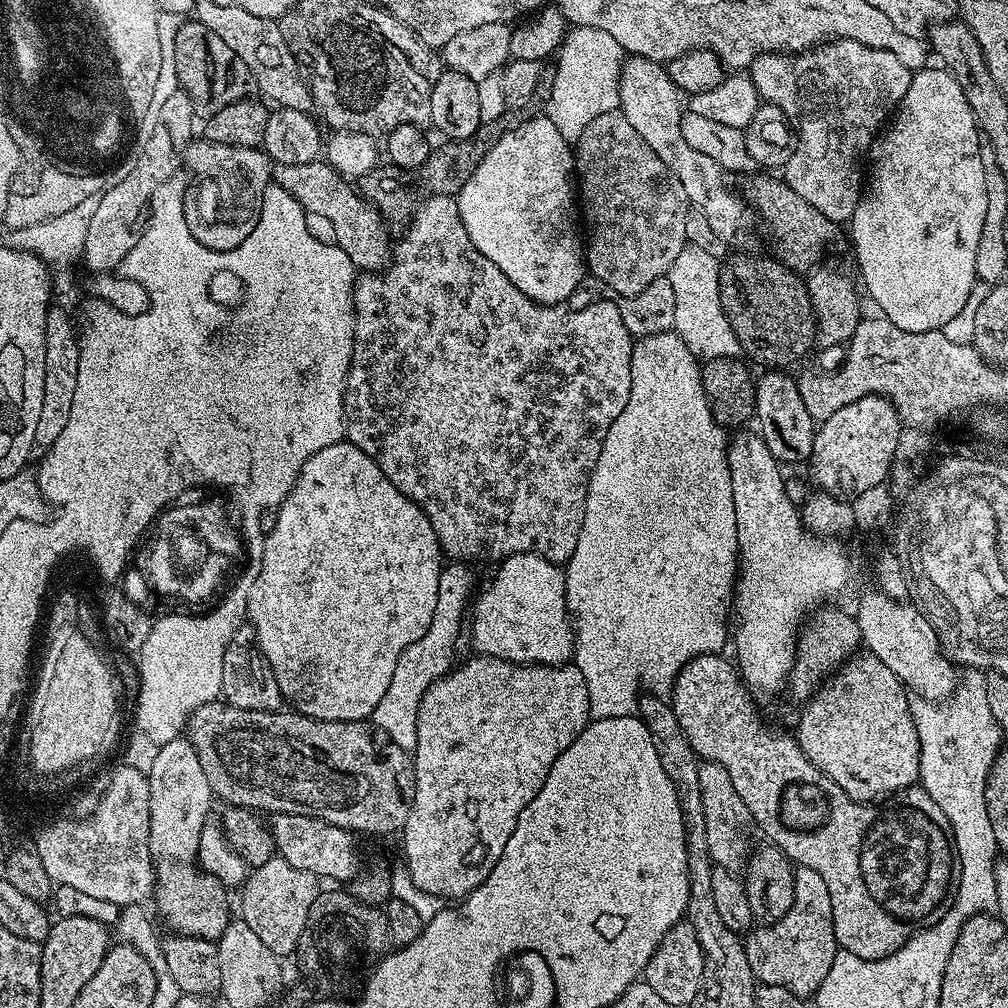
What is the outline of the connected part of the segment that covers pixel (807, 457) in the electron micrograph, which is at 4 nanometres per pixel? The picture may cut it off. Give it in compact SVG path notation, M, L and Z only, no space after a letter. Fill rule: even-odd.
M764 370L755 377L756 381L756 415L755 423L760 423L758 435L770 446L770 454L781 465L800 464L811 461L814 450L816 428L810 418L810 410L802 402L800 385L797 377L787 376L784 370Z

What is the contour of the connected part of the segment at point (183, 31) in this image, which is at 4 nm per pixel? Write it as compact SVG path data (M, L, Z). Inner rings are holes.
M195 18L183 21L174 39L174 61L179 87L188 95L193 113L197 117L207 118L218 114L226 106L245 99L249 95L248 84L253 83L250 70L238 54L214 30L206 30L202 22Z

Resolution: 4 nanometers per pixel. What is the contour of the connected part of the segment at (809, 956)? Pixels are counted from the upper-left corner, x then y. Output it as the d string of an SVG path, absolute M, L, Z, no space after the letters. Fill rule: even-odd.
M796 868L794 902L790 910L776 924L753 927L744 940L744 949L752 975L761 985L785 987L791 994L815 997L838 950L830 890L826 890L826 882L822 882L818 870Z

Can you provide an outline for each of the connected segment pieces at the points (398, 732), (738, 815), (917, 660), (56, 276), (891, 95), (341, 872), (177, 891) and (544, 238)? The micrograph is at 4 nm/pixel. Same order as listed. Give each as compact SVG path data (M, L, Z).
M452 562L441 571L438 582L438 606L434 606L434 619L430 622L430 630L414 642L414 646L406 646L402 650L402 658L398 658L398 666L394 666L394 678L390 678L390 687L382 702L374 706L370 720L377 729L388 732L387 739L397 744L404 752L415 753L418 730L418 706L422 702L422 694L440 677L448 675L453 667L452 655L456 652L456 639L460 636L460 623L464 620L464 611L468 608L468 598L472 594L472 572L467 563Z
M705 760L701 763L698 786L702 790L702 814L706 822L708 856L715 867L724 868L733 874L739 873L747 865L748 858L754 851L754 821L750 810L742 802L738 790L734 790L734 782L730 782L726 766L718 766L718 762Z
M872 590L861 600L854 615L865 649L893 670L911 693L937 702L945 701L952 695L958 683L957 669L940 650L934 628L915 605L900 603L882 591Z
M97 192L81 204L74 206L72 210L58 214L56 219L50 219L35 226L9 229L5 233L7 235L4 240L5 247L38 256L45 263L53 266L53 293L59 303L66 304L70 298L74 276L71 268L75 261L77 263L83 257L87 231L90 230L91 219L94 218L95 211L99 209L101 202L102 192Z
M830 40L807 52L798 52L795 54L761 52L752 62L750 75L754 86L758 90L761 101L778 106L778 110L782 110L782 114L788 119L788 123L794 126L795 144L790 158L784 163L782 169L784 183L790 186L790 190L794 190L794 194L798 194L798 198L806 198L806 202L810 202L810 206L814 206L814 210L821 212L827 220L833 220L837 226L843 225L843 220L844 223L851 221L854 210L858 206L862 195L860 163L865 163L866 153L871 148L873 140L877 139L878 132L876 132L876 127L880 123L883 125L889 119L893 109L903 101L906 90L912 81L912 73L913 69L902 66L902 62L898 62L898 58L894 58L894 54L886 54L886 50L874 50L870 46L862 46L862 42L854 42L853 40Z
M278 812L271 817L270 827L279 859L290 862L290 866L297 870L306 870L321 881L344 882L351 882L361 871L360 852L356 849L357 837L342 826L334 826L330 822L322 822L322 818L310 818L306 814Z
M186 738L179 740L171 740L165 744L159 745L157 750L157 757L154 761L154 766L146 773L148 778L148 785L150 786L150 838L148 844L152 848L152 858L154 867L156 869L156 883L154 885L154 901L156 900L156 908L160 911L160 916L166 923L172 927L173 933L181 936L197 936L203 940L211 940L213 942L219 941L220 935L226 930L226 926L230 923L230 915L228 916L228 892L229 889L220 883L216 876L210 876L207 872L197 867L196 863L200 855L200 839L202 838L202 830L204 825L209 823L210 816L208 811L214 805L214 797L210 790L210 782L206 782L206 774L202 771L202 762L198 758L198 754L194 750L194 746Z
M547 115L535 116L533 120L522 122L511 128L498 143L478 162L478 170L470 174L466 186L455 197L456 205L470 234L470 242L522 294L526 294L535 304L563 305L576 292L576 287L586 277L586 244L582 239L582 228L578 223L578 196L574 191L574 148L569 140L562 138L554 123Z

